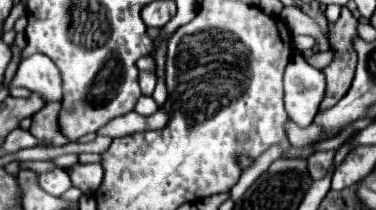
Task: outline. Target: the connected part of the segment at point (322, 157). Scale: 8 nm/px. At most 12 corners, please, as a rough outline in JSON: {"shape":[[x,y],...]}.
{"shape":[[335,151],[313,153],[307,159],[311,179],[321,179]]}

